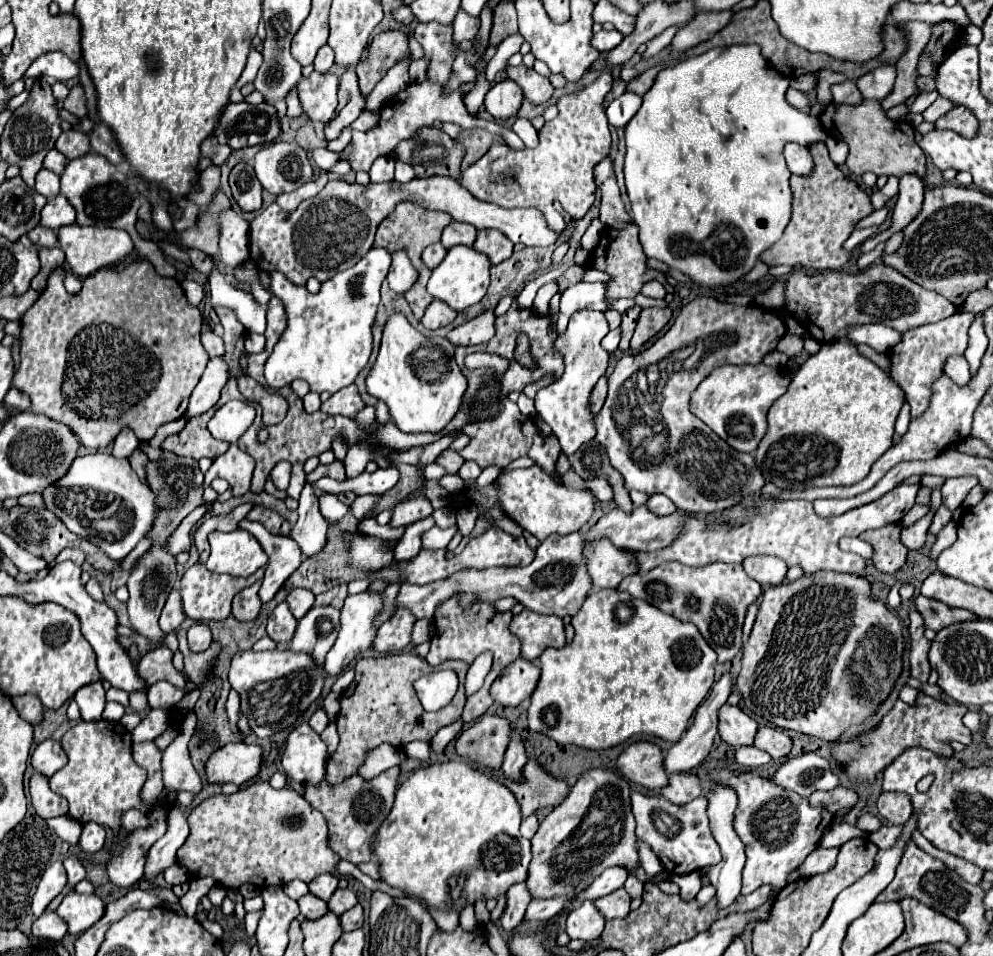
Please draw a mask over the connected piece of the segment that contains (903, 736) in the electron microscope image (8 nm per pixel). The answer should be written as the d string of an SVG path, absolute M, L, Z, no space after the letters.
M919 693L915 707L897 703L877 729L849 743L833 743L833 757L845 765L845 771L851 779L861 781L875 781L877 773L883 771L893 761L893 757L899 757L901 751L911 747L921 747L951 757L953 755L953 749L949 747L951 739L961 741L963 745L971 743L971 731L961 721L965 713L967 713L965 705L949 705L943 701L935 701L925 693Z

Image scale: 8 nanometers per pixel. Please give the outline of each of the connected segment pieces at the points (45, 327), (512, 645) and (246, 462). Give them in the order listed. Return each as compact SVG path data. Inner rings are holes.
M149 261L133 263L123 273L113 273L111 269L97 271L93 275L85 277L83 289L77 295L69 295L65 291L63 281L65 281L65 269L57 267L49 275L45 291L39 295L39 299L33 303L33 307L21 317L21 367L13 375L13 387L17 387L19 391L23 391L23 393L27 393L31 397L31 407L29 409L33 413L45 413L47 417L53 417L55 421L61 421L61 423L69 425L85 447L91 447L91 449L107 447L123 427L133 429L137 439L149 441L161 425L165 425L169 421L175 421L181 415L185 415L189 397L191 397L195 385L199 383L199 379L201 379L201 375L203 375L203 371L207 367L209 355L203 349L201 337L199 337L201 335L201 319L203 319L199 307L193 307L193 305L187 303L187 297L185 297L185 293L181 289L179 281L157 275Z
M445 601L445 605L441 605L441 609L437 609L437 613L435 613L435 635L431 637L431 651L425 657L429 665L441 665L449 659L465 661L467 665L471 665L479 653L483 653L483 651L493 653L493 667L485 679L485 685L481 687L481 691L477 695L467 699L467 705L463 709L465 723L477 721L493 705L493 699L489 695L491 683L511 661L515 661L521 655L521 641L509 631L511 617L513 615L509 611L507 613L493 611L493 605L473 605L473 609L457 609L457 605L453 605L453 601Z
M231 445L227 453L217 457L211 465L211 469L204 474L203 487L210 486L213 479L225 479L231 485L231 491L235 497L241 497L249 491L251 485L251 473L253 473L253 457L245 455L239 447Z

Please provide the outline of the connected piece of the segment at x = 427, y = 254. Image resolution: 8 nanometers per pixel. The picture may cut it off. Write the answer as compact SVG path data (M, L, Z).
M435 243L435 245L429 245L425 251L423 251L423 261L429 269L435 269L443 257L447 255L447 249L441 245L441 243Z

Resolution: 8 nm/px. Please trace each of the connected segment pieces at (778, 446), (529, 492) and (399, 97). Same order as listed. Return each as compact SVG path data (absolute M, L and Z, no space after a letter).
M853 341L825 343L819 353L799 367L787 393L771 405L767 435L755 451L757 467L765 473L767 483L781 485L783 489L853 485L867 477L871 465L893 445L893 425L903 401L905 391L883 369L863 357Z
M533 465L529 469L511 469L499 479L495 479L487 487L477 487L475 481L467 481L469 499L477 505L479 513L489 513L493 507L501 507L501 511L517 521L525 531L535 535L539 541L545 541L551 533L569 535L579 531L594 511L595 496L589 489L571 489L561 481L555 481L549 473Z
M409 83L403 91L399 91L381 111L381 117L377 121L377 125L365 133L353 131L353 139L351 139L351 153L341 155L341 159L347 159L351 163L353 171L369 171L373 161L377 157L383 155L393 155L397 145L405 139L413 139L417 137L419 129L423 127L431 127L437 119L454 119L454 124L459 124L463 129L471 129L471 127L483 127L487 125L487 121L477 119L477 117L467 113L464 106L464 97L467 91L473 85L462 85L457 91L453 91L449 97L443 95L443 89L439 83Z

